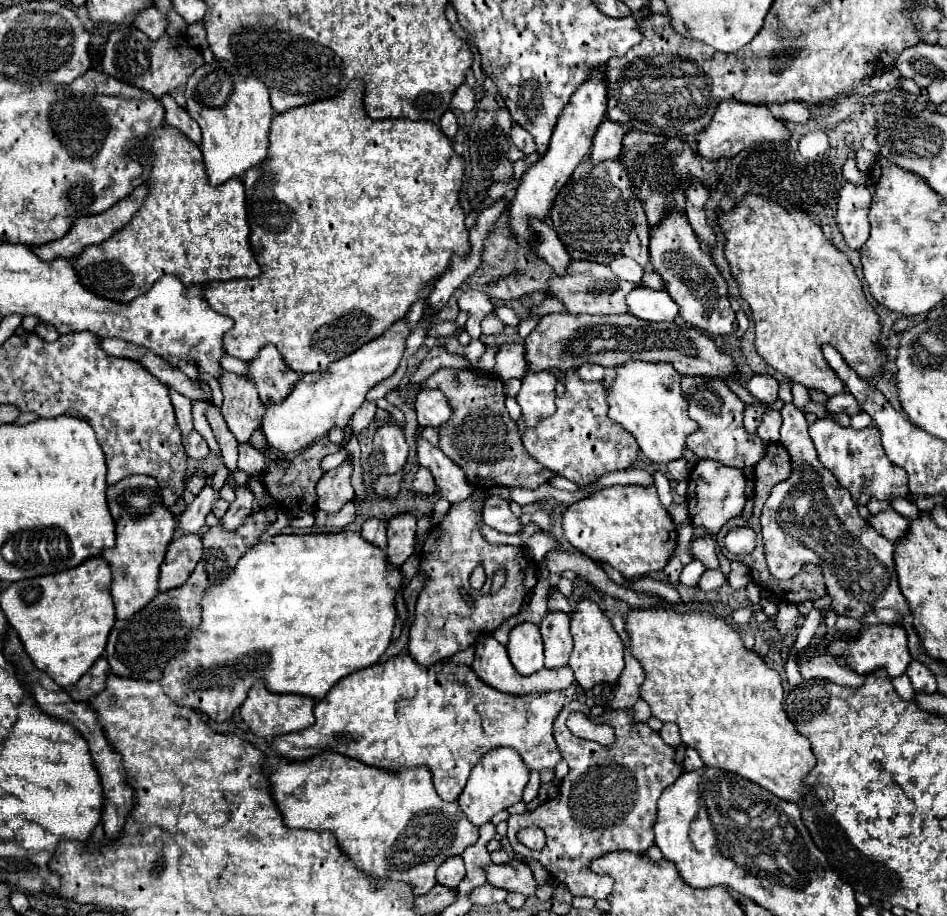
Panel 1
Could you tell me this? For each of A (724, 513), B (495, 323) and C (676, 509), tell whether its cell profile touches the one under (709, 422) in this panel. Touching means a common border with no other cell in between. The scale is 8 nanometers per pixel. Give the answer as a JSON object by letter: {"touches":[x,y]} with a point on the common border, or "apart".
{"A":{"touches":[720,463]},"B":"apart","C":"apart"}

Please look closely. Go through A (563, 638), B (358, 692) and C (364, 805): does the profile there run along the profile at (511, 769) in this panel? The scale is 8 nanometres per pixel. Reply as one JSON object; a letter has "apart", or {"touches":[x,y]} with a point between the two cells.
{"A":"apart","B":{"touches":[486,753]},"C":{"touches":[465,815]}}

